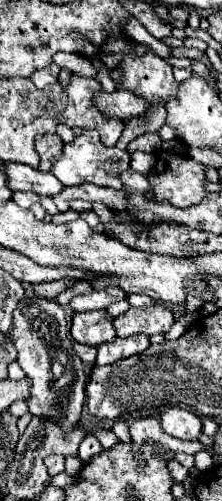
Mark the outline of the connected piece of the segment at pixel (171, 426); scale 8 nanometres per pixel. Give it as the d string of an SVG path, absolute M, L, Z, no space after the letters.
M169 407L161 413L161 429L177 439L197 439L201 435L201 419L189 409Z

